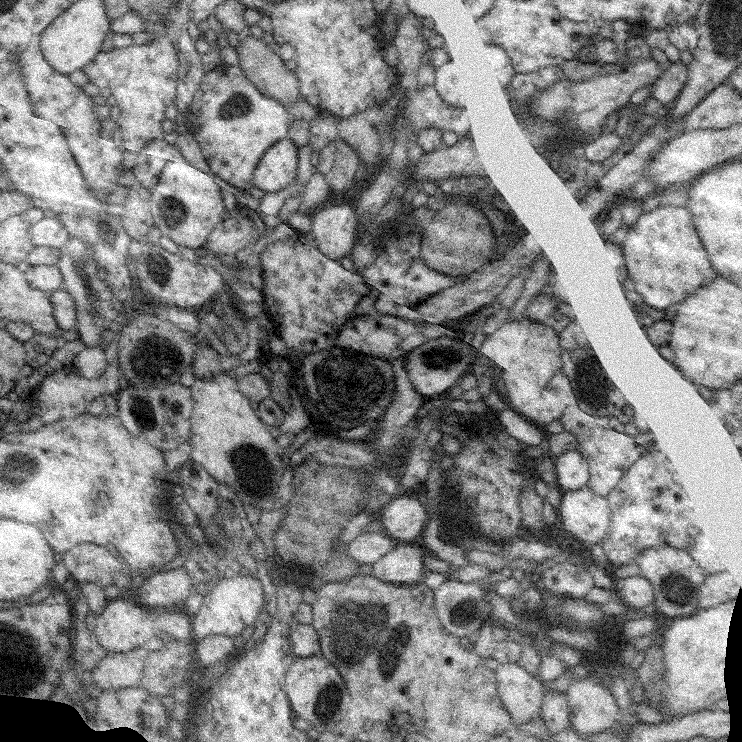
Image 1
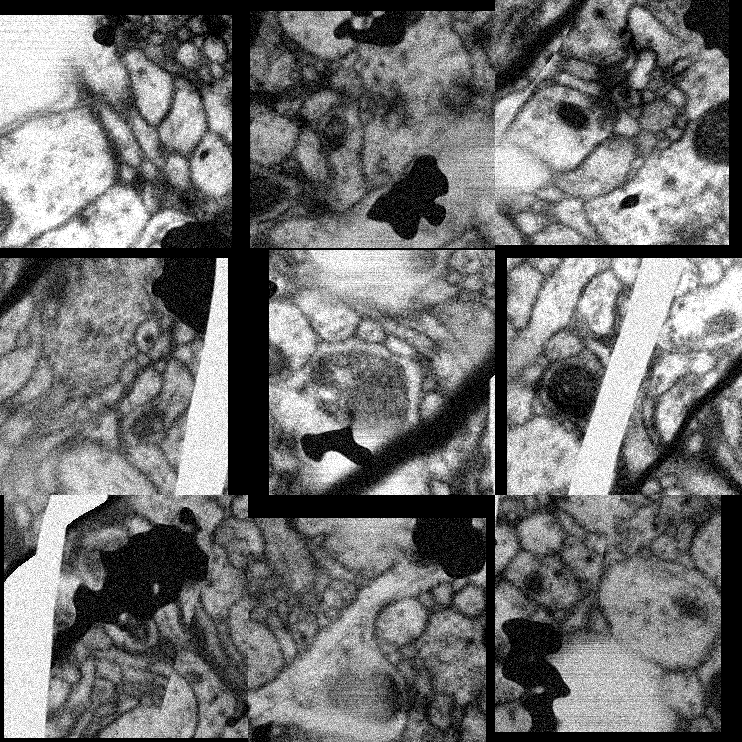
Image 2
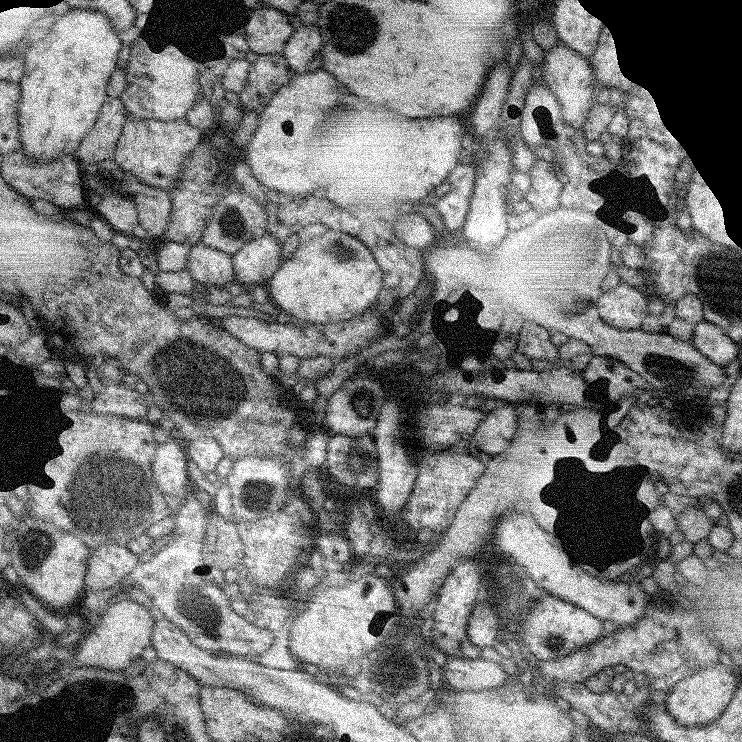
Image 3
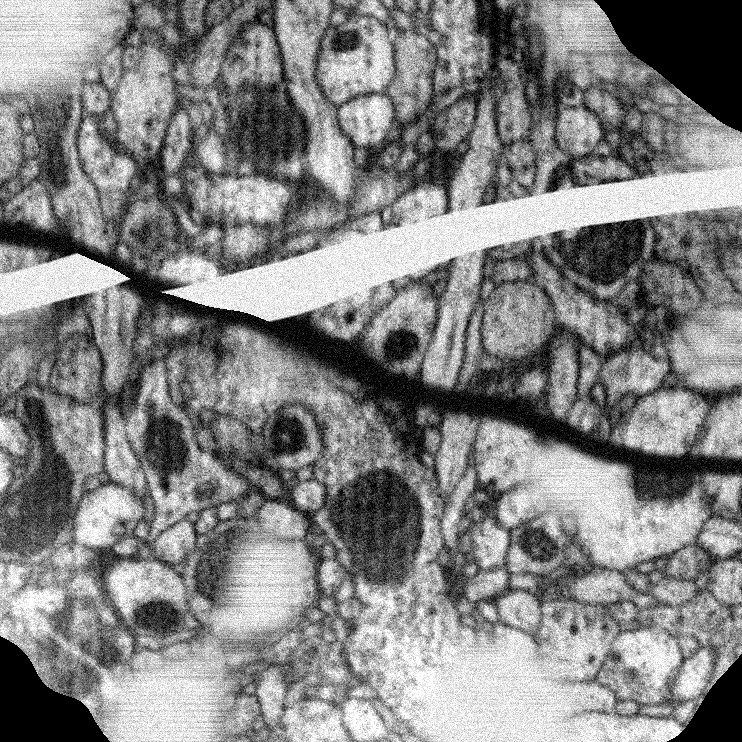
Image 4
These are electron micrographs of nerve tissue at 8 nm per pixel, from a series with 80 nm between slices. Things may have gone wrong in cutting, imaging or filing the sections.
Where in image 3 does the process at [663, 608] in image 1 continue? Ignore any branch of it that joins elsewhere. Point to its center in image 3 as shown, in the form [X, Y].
[155, 205]

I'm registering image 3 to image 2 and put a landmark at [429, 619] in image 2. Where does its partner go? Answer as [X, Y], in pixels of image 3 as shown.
[647, 306]

